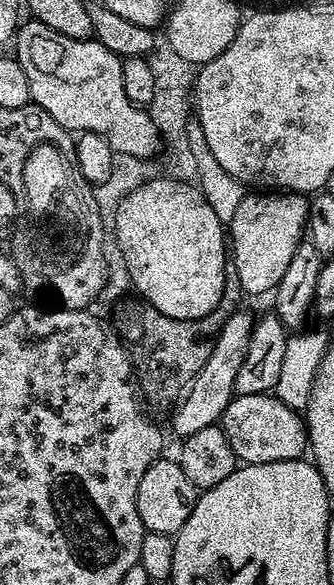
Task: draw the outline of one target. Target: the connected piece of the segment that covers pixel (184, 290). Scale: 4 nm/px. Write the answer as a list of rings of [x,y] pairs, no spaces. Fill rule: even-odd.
[[[171,176],[163,177],[147,177],[138,188],[122,198],[118,211],[112,217],[114,230],[118,233],[118,250],[130,273],[131,284],[149,305],[177,322],[206,320],[211,317],[209,314],[217,308],[226,290],[228,238],[224,233],[224,224],[216,220],[216,212],[212,212],[197,185]]]

